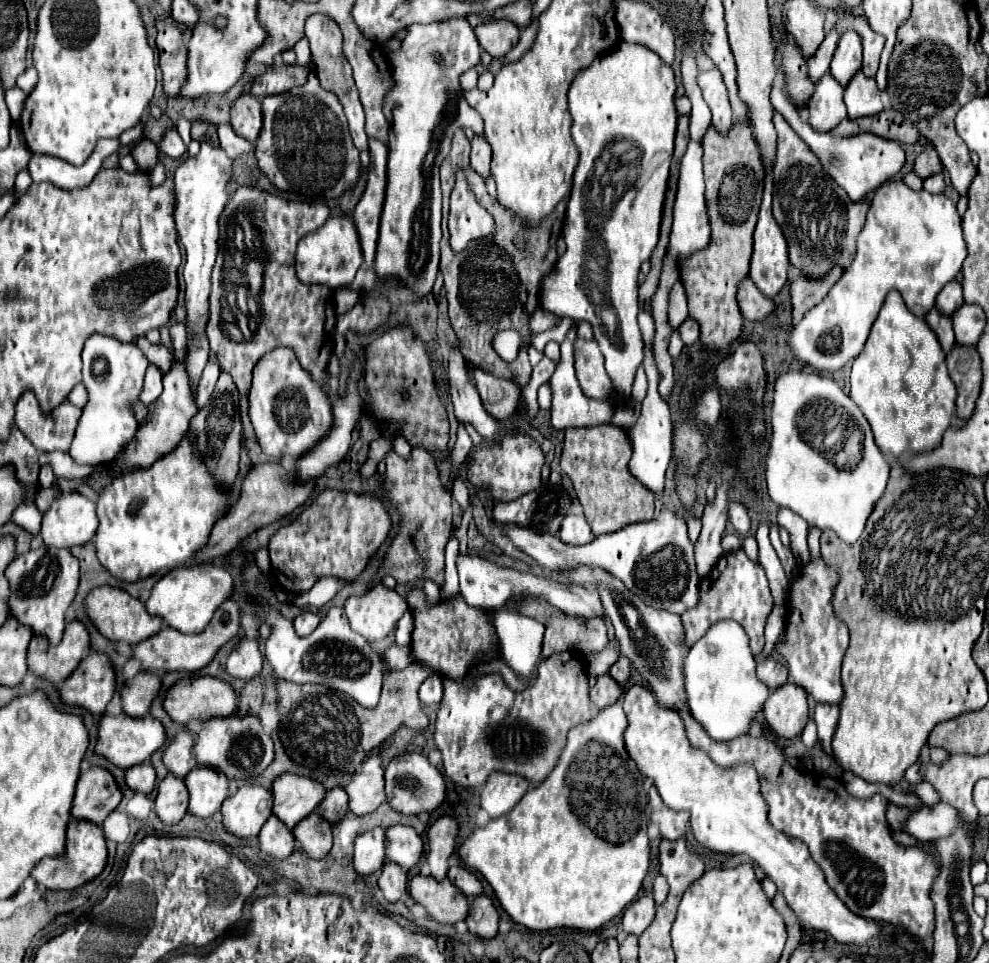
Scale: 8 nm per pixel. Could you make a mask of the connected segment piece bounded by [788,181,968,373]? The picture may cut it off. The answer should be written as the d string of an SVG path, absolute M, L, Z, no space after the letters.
M904 181L884 183L874 193L866 225L862 233L858 235L856 257L850 265L850 271L844 271L842 277L836 281L836 285L822 299L822 303L810 309L804 315L804 319L798 325L794 325L794 331L788 341L790 349L800 361L806 361L808 365L820 371L830 371L830 373L838 371L862 351L868 339L870 327L874 319L878 317L878 311L888 291L898 291L914 315L926 317L926 311L930 311L930 307L936 305L934 299L938 291L942 291L942 287L960 273L966 255L968 255L968 249L966 249L966 241L960 227L960 215L952 199L948 199L946 195L928 193L924 189L912 191Z

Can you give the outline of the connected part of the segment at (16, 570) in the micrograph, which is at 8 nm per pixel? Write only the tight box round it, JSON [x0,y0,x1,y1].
[6,545,80,645]

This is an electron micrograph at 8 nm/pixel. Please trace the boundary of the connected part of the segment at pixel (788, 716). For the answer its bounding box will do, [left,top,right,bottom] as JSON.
[764,683,808,737]

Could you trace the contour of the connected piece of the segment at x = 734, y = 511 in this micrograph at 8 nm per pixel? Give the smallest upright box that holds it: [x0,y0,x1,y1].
[728,501,750,535]

